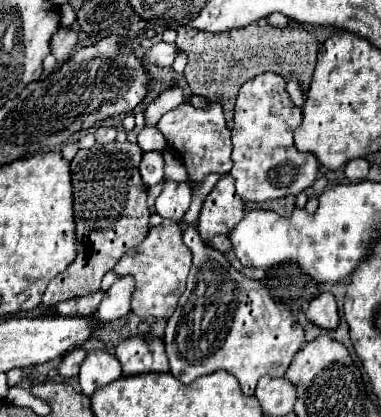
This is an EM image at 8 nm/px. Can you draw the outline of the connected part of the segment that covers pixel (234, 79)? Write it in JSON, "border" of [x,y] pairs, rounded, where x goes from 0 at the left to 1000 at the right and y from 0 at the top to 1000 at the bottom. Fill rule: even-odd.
{"border":[[[690,50],[648,60],[643,70],[606,70],[601,79],[538,79],[501,65],[470,65],[459,108],[496,127],[486,189],[507,228],[580,247],[601,309],[612,305],[617,233],[643,194],[711,170],[743,189],[774,189],[806,218],[832,141],[832,98],[816,79],[785,65],[722,70]]]}

